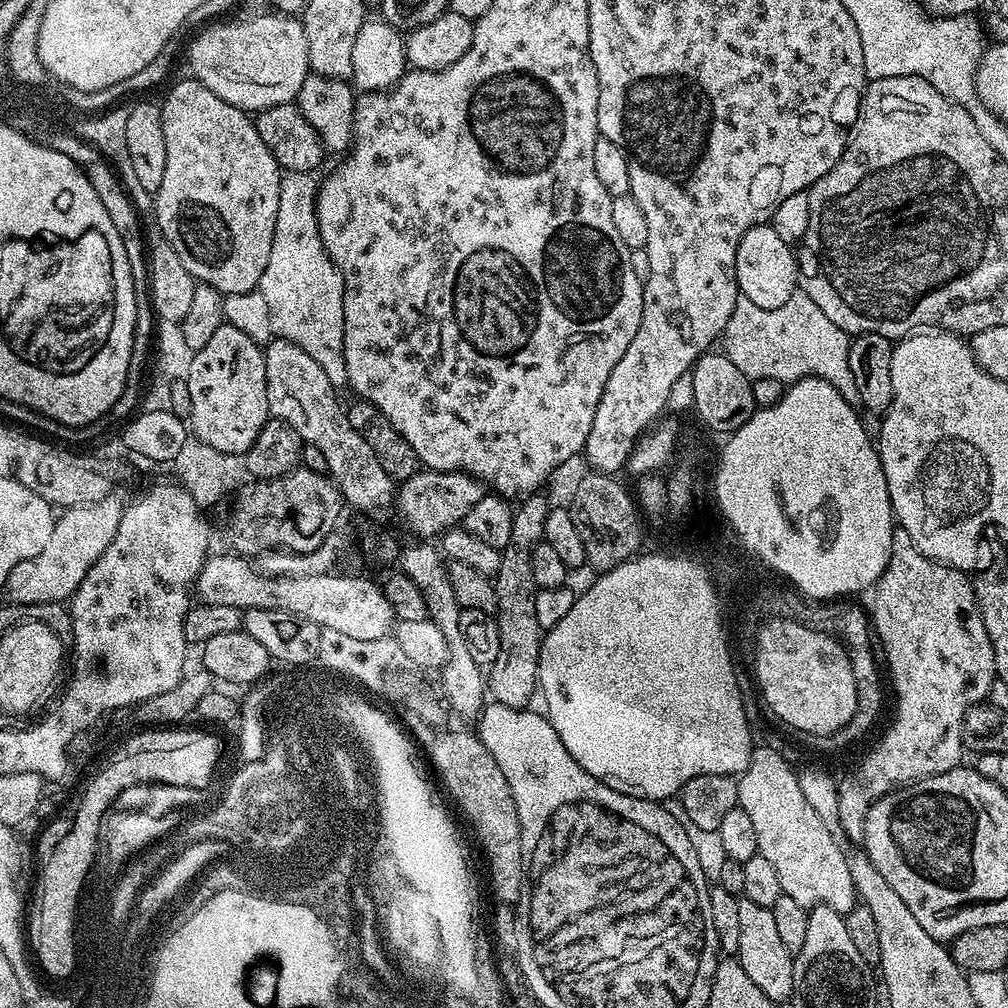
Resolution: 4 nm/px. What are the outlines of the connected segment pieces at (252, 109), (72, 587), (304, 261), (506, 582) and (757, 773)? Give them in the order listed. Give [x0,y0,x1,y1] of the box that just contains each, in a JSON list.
[[188,15,310,114],[2,494,126,606],[258,172,347,386],[486,494,550,708],[738,747,858,914]]

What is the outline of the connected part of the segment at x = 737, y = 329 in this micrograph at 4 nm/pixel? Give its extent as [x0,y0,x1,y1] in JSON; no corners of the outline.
[722,291,859,405]

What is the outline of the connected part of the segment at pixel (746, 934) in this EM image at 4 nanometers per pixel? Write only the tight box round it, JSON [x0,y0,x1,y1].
[734,899,794,1002]

